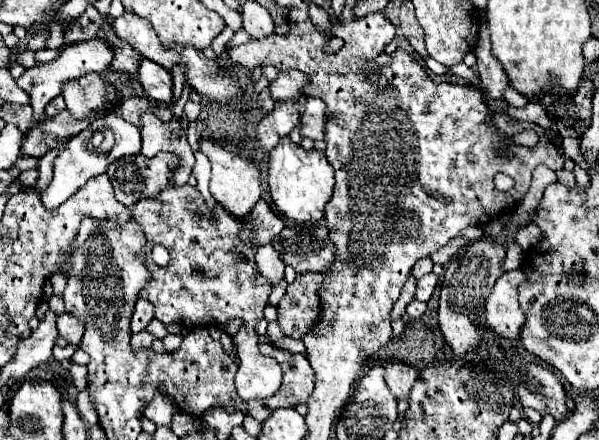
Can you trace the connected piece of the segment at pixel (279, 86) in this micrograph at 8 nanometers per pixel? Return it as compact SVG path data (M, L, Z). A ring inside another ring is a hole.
M287 70L271 82L269 90L275 102L299 102L301 98L305 98L303 86L307 86L307 74L299 70Z

